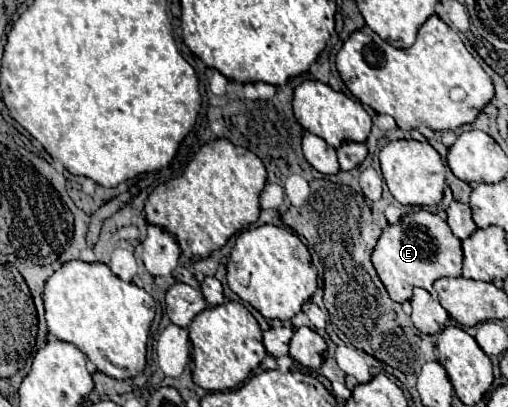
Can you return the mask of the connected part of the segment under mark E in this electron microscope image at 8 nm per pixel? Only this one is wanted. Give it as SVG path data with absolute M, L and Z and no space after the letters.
M427 210L405 214L397 224L389 224L371 254L371 262L377 276L385 284L389 296L395 302L407 302L415 286L431 290L433 282L443 276L461 276L463 252L461 240L451 232L449 224Z

